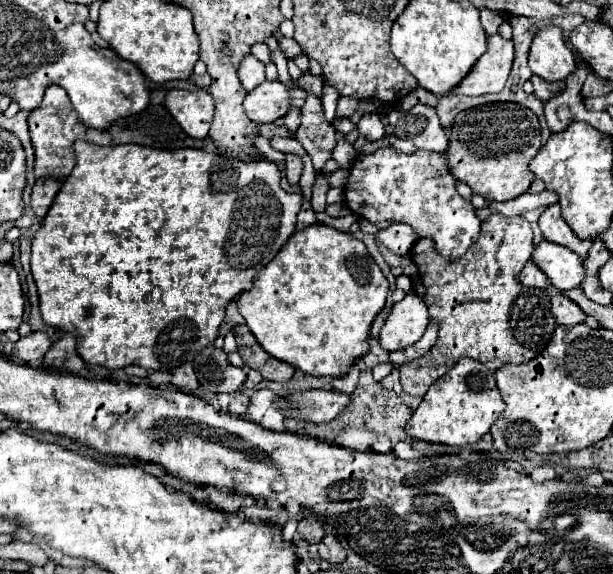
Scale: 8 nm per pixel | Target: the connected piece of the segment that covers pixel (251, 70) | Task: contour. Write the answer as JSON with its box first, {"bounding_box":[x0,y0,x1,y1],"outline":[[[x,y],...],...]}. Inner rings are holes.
{"bounding_box":[239,54,265,90],"outline":[[[253,54],[245,56],[241,68],[239,68],[239,78],[247,90],[253,90],[261,82],[265,82],[265,64],[257,60]]]}

